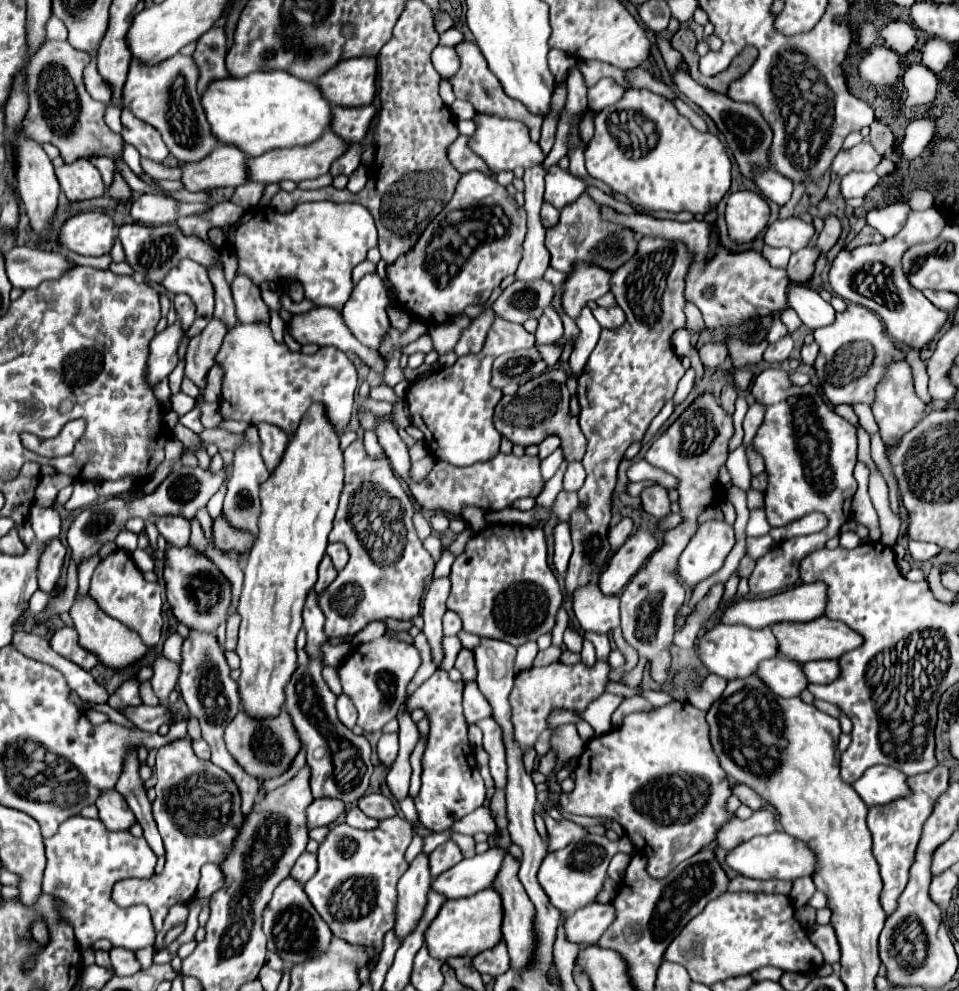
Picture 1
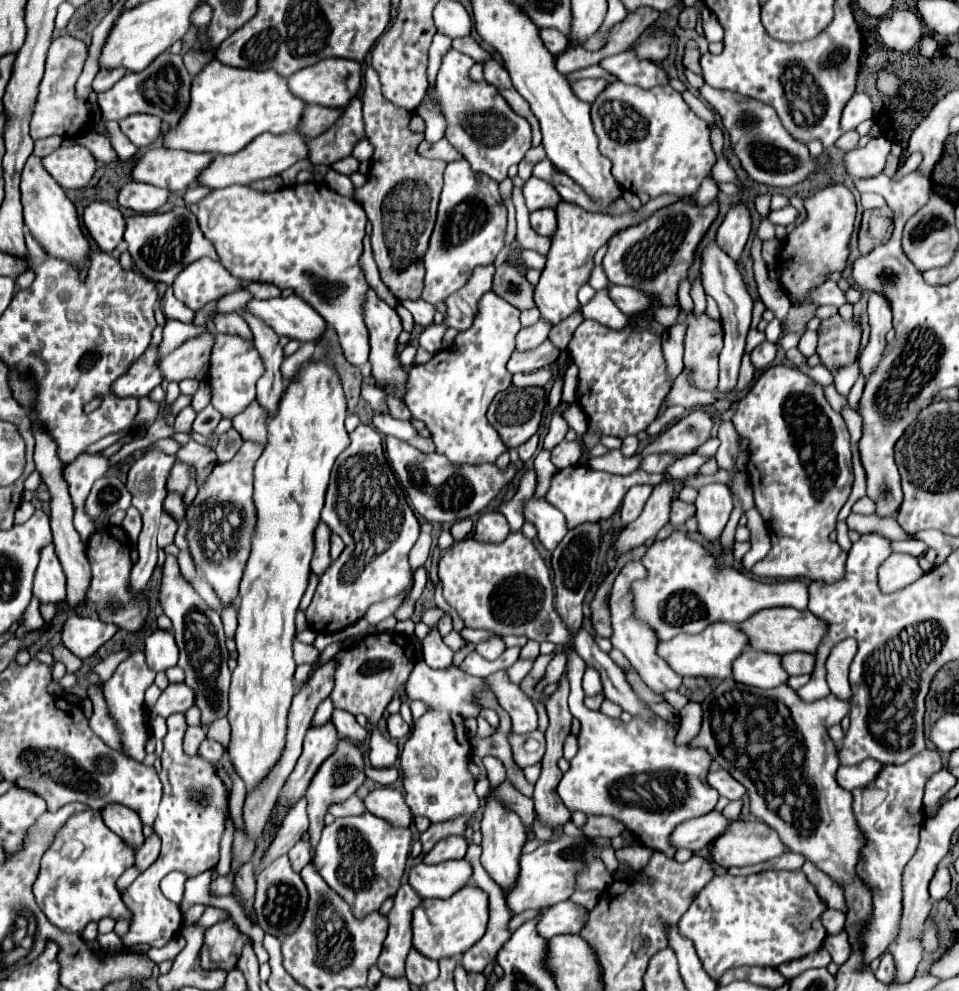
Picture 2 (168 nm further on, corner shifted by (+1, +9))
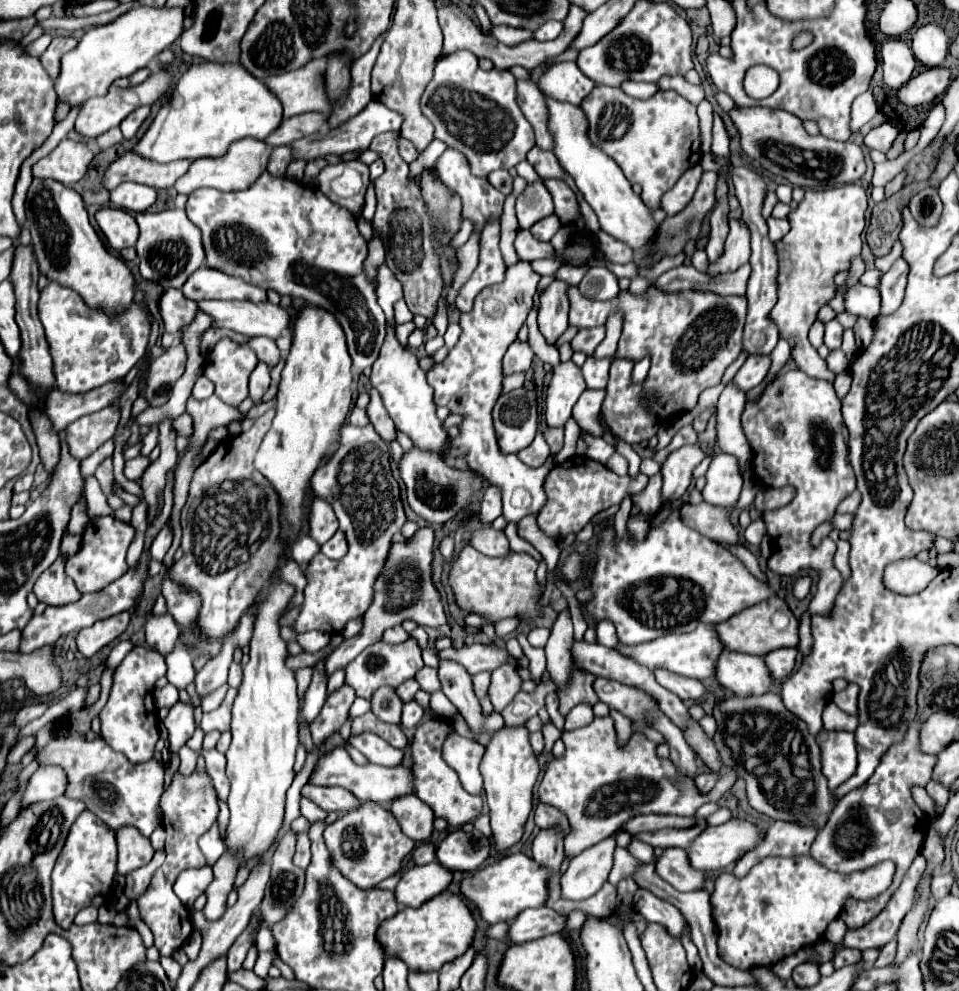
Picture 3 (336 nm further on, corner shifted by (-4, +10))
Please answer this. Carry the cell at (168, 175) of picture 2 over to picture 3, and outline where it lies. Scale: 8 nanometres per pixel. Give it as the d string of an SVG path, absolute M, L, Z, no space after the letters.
M126 152L116 162L112 162L110 168L106 170L104 186L108 190L112 190L122 182L138 182L138 184L152 186L156 190L172 188L174 182L182 174L186 174L190 164L192 164L192 160L178 160L178 162L160 164L160 162L144 160L142 156L138 156L134 152Z

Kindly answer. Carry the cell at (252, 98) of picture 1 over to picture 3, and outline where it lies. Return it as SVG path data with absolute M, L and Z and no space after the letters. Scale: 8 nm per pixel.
M200 62L200 64L192 64L180 76L170 102L158 110L152 126L140 138L134 152L154 162L174 162L182 158L196 160L196 158L208 158L208 156L216 158L226 154L226 150L230 148L230 142L236 142L248 136L264 140L270 132L274 132L282 124L282 120L284 120L282 102L278 100L278 96L270 92L270 88L264 82L260 82L250 72L246 72L240 64Z

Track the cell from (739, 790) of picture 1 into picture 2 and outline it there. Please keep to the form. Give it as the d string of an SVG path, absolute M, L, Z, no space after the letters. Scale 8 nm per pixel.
M717 769L717 771L709 771L707 773L707 783L719 791L719 795L727 797L729 801L741 799L745 795L745 787L735 781L725 769Z

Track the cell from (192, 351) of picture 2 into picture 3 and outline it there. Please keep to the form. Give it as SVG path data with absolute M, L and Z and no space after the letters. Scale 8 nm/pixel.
M174 344L150 364L148 388L144 394L150 406L162 406L164 402L168 402L174 382L186 370L186 358L188 354L186 354L184 344Z

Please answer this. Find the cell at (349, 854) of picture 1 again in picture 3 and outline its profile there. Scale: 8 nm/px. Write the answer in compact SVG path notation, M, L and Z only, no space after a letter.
M364 802L358 810L340 816L334 824L328 824L324 830L324 840L330 850L332 864L344 878L362 890L372 890L382 880L396 874L402 868L404 858L416 846L416 842L400 830L392 812L376 802Z

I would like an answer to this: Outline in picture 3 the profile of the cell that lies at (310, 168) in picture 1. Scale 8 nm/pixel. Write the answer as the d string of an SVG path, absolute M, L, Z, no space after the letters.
M244 138L242 142L234 142L228 150L228 154L220 156L220 158L198 158L192 162L190 170L178 178L176 182L176 190L178 194L192 194L198 188L214 188L220 192L232 192L232 190L242 190L250 184L254 184L258 180L258 176L262 172L266 172L268 160L272 154L272 146L266 146L264 140L256 140L256 138Z

